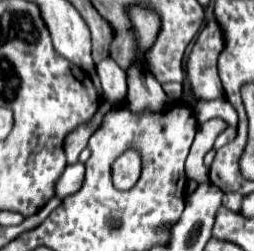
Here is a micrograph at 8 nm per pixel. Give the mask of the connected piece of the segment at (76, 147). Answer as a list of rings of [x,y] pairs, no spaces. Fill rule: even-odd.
[[[102,101],[100,111],[94,117],[94,121],[90,121],[86,125],[80,125],[76,131],[72,131],[66,137],[66,157],[68,157],[68,163],[78,163],[78,157],[80,157],[82,149],[88,145],[88,139],[92,137],[92,133],[98,129],[98,125],[102,121],[102,113],[108,113],[108,111],[110,111],[110,105],[106,101]]]

